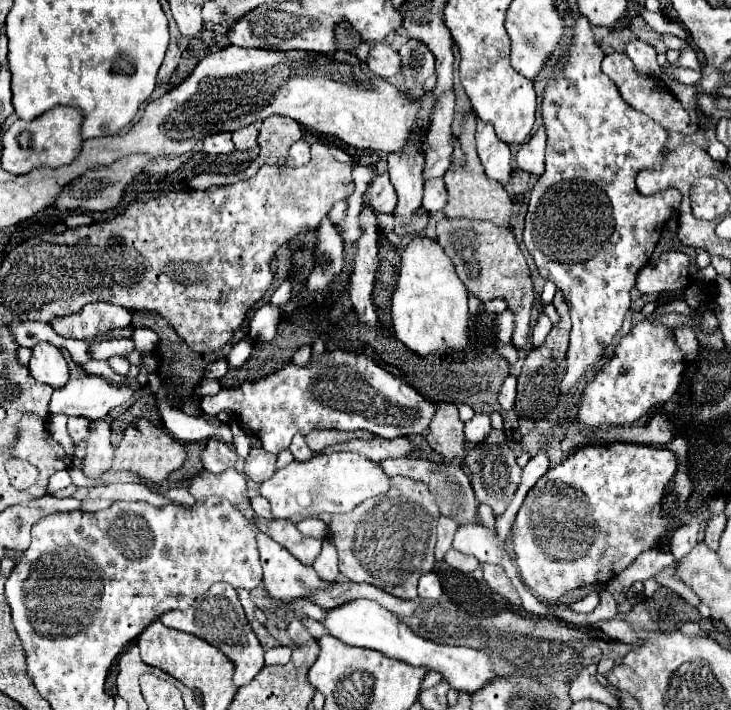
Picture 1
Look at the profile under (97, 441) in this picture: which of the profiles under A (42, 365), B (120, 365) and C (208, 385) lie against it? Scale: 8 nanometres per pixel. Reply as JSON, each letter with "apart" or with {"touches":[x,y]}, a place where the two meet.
{"A":"apart","B":"apart","C":"apart"}

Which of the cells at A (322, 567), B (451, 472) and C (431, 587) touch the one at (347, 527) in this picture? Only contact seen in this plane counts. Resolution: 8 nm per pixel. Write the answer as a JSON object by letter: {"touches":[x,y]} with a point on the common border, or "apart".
{"A":{"touches":[336,551]},"B":{"touches":[424,485]},"C":{"touches":[418,580]}}

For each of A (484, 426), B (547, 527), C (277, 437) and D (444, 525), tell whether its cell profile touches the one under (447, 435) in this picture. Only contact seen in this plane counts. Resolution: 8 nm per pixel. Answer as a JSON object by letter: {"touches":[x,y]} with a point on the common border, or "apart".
{"A":{"touches":[463,431]},"B":"apart","C":{"touches":[432,417]},"D":"apart"}

